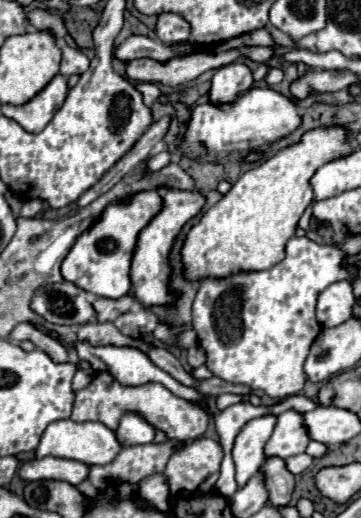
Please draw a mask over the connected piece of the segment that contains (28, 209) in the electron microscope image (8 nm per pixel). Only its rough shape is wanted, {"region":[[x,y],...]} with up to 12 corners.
{"region":[[38,199],[26,200],[20,216],[28,218],[39,214],[43,202]]}

